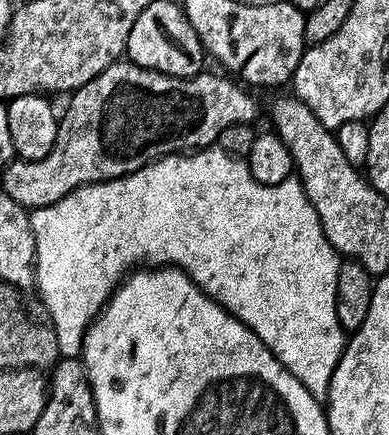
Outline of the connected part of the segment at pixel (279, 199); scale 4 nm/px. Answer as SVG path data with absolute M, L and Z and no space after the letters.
M211 146L191 150L185 154L159 156L151 164L145 164L143 168L130 172L127 176L106 180L103 184L85 184L83 188L77 188L75 192L60 198L60 202L56 202L52 206L33 209L30 212L30 225L32 234L36 238L34 283L42 305L46 307L52 318L52 326L56 330L59 357L74 358L81 353L82 340L86 336L87 328L96 319L99 312L105 308L106 301L114 293L115 288L122 283L127 273L139 266L173 266L186 272L188 278L200 291L211 296L226 311L231 312L236 319L243 320L260 338L260 342L264 342L264 346L268 346L270 353L306 387L308 394L312 394L320 402L325 401L328 386L332 382L332 374L340 362L342 349L346 347L348 339L347 333L342 331L340 322L336 318L336 274L340 257L328 242L328 238L320 226L320 218L316 214L312 202L308 202L306 192L297 179L291 178L279 184L261 184L256 182L256 178L252 178L245 159L228 154L223 148Z

